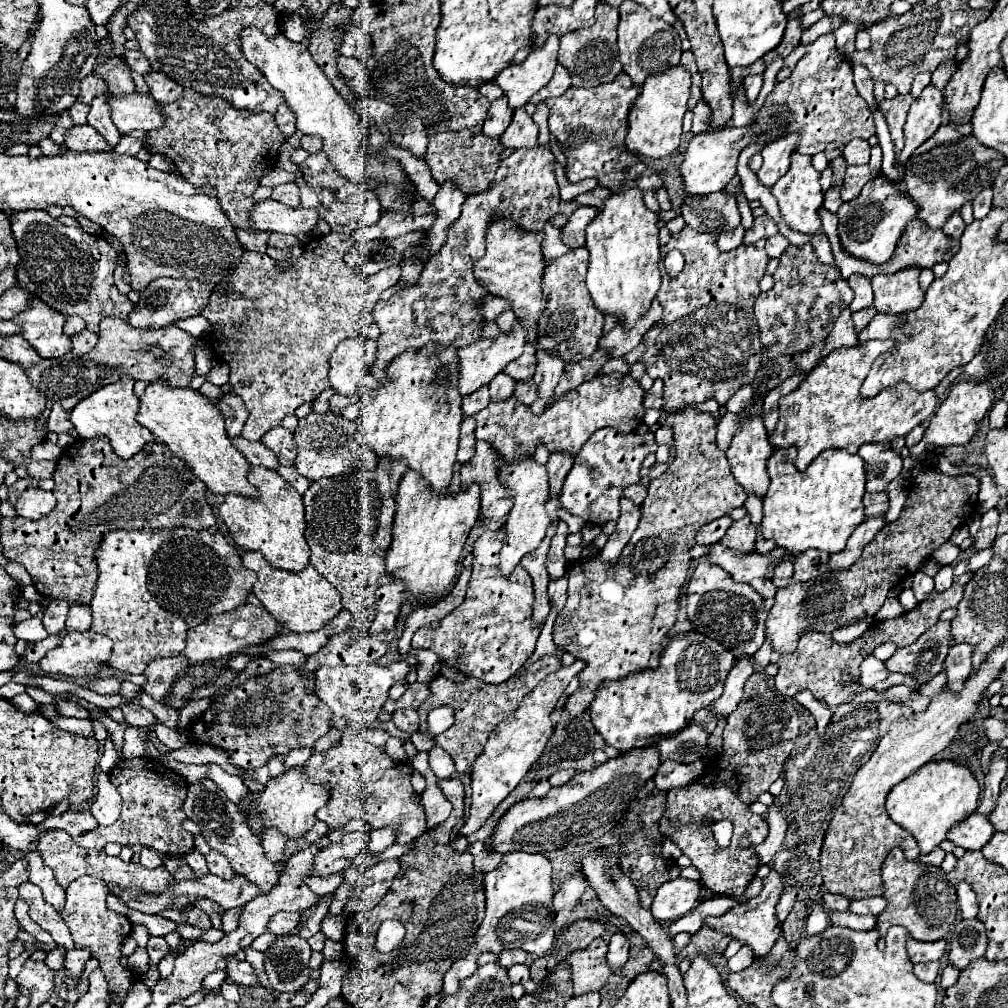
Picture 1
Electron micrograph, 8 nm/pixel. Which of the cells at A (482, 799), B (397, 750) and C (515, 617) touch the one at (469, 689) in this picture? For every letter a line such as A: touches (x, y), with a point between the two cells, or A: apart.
A: touches (512, 715)
B: apart
C: touches (490, 683)

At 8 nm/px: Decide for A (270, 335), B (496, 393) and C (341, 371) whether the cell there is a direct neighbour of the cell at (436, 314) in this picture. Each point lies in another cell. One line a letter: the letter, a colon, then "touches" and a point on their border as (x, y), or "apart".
A: touches (373, 312)
B: apart
C: touches (374, 354)

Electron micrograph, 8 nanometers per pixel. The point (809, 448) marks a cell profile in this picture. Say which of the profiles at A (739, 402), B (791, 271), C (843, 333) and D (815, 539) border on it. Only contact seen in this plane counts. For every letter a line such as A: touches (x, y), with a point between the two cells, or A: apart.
A: apart
B: touches (815, 366)
C: touches (839, 348)
D: touches (815, 458)

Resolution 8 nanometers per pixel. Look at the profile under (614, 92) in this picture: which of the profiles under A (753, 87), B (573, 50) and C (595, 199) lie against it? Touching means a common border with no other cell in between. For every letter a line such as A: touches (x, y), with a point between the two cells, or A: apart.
A: apart
B: touches (595, 85)
C: touches (605, 187)

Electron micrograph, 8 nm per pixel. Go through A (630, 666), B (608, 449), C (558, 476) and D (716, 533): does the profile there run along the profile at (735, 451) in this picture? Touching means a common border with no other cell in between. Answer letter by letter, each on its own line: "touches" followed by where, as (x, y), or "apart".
A: touches (732, 473)
B: apart
C: apart
D: apart

